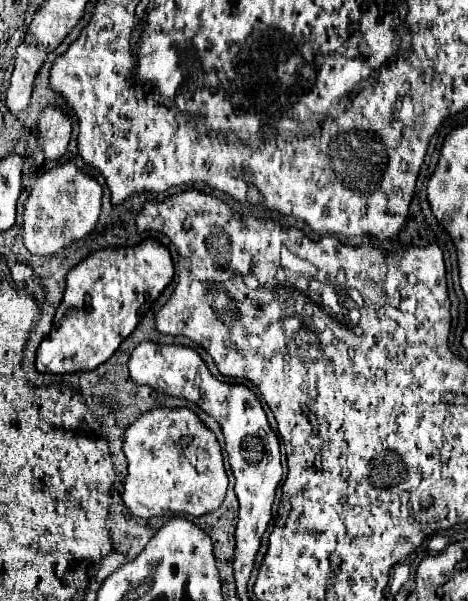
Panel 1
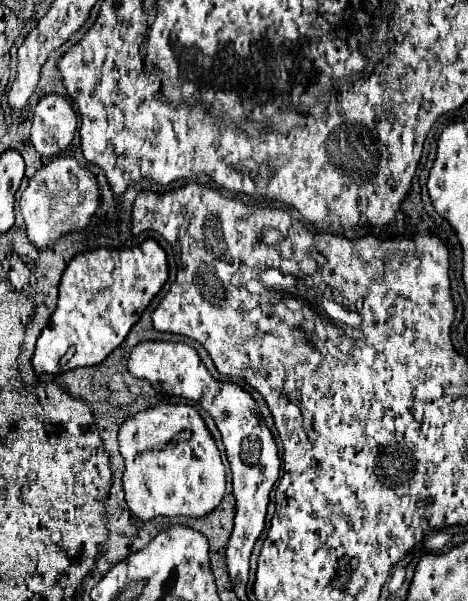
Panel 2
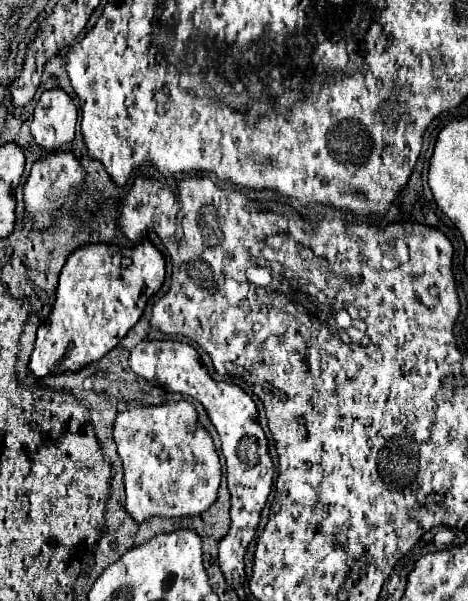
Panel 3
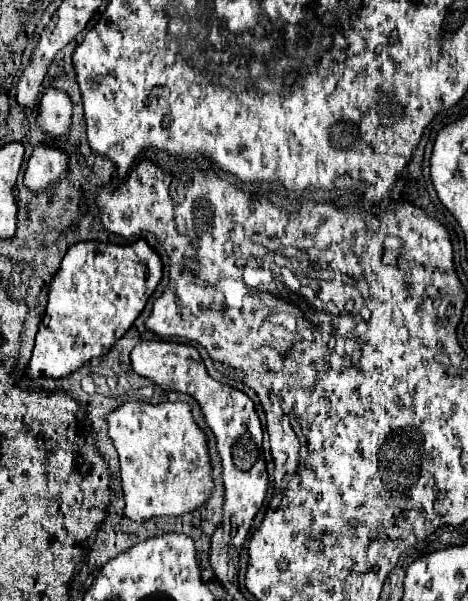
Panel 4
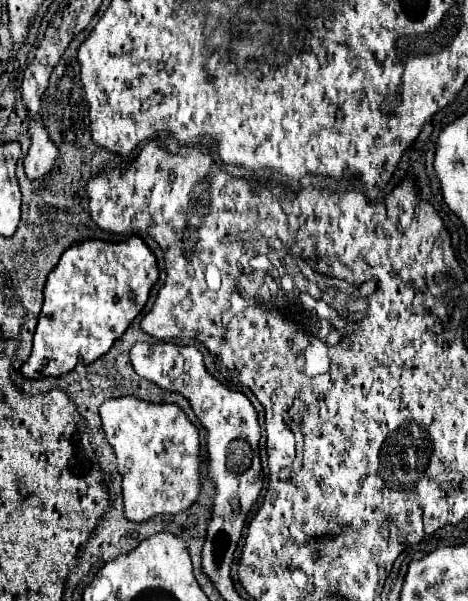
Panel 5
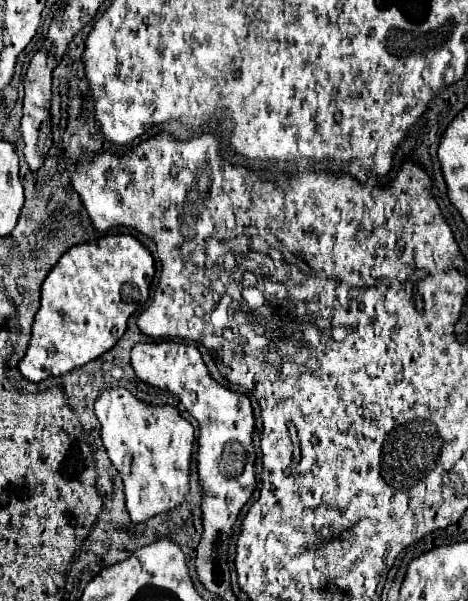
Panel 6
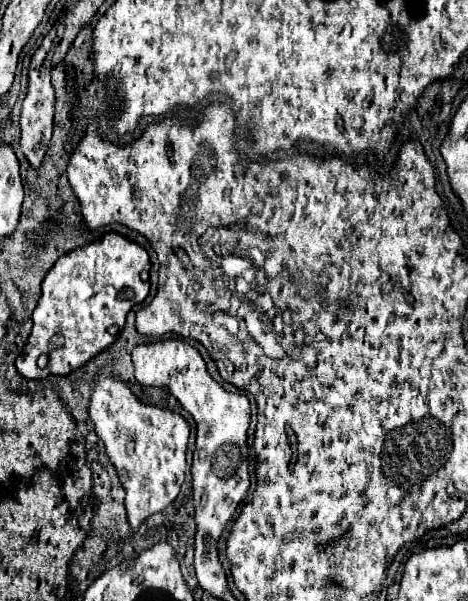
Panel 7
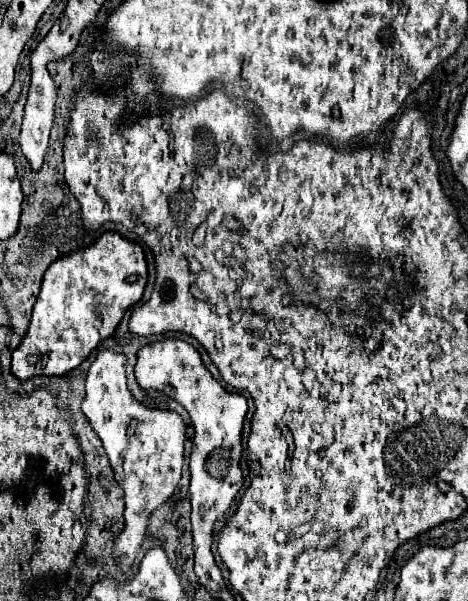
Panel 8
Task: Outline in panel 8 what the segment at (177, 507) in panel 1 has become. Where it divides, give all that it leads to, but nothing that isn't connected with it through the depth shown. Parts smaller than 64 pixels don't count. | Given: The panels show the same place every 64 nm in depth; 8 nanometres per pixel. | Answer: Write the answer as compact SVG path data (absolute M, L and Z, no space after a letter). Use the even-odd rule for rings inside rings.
M116 346L98 352L86 374L86 396L82 400L82 412L86 414L94 432L100 436L114 470L114 478L126 496L124 530L114 540L112 556L116 566L122 572L128 572L136 560L140 544L144 542L150 514L172 496L180 482L186 436L184 422L176 412L150 410L132 398L126 388L124 364L126 356L116 354Z

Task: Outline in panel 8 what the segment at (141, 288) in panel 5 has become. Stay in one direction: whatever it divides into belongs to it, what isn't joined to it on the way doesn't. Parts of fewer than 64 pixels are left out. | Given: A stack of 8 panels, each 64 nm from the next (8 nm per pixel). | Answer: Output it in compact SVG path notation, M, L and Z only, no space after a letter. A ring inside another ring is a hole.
M106 232L90 248L52 262L44 272L26 338L12 354L12 374L28 380L38 374L62 376L80 366L102 340L114 334L124 312L142 298L146 278L148 266L142 248L118 232Z

